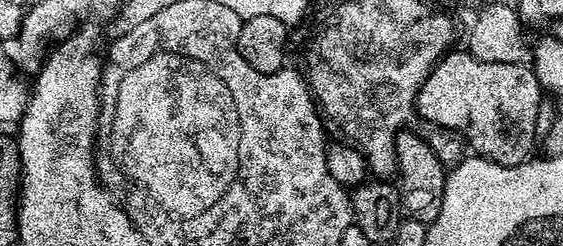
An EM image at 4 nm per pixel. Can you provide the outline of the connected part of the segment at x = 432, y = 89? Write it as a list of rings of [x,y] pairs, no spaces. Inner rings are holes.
[[[468,50],[450,51],[433,66],[423,86],[417,91],[415,112],[419,117],[430,120],[441,130],[462,136],[473,147],[472,151],[487,160],[503,166],[524,164],[530,159],[533,139],[538,139],[537,119],[541,116],[543,89],[529,64],[511,65],[509,62],[487,62],[473,57]]]

